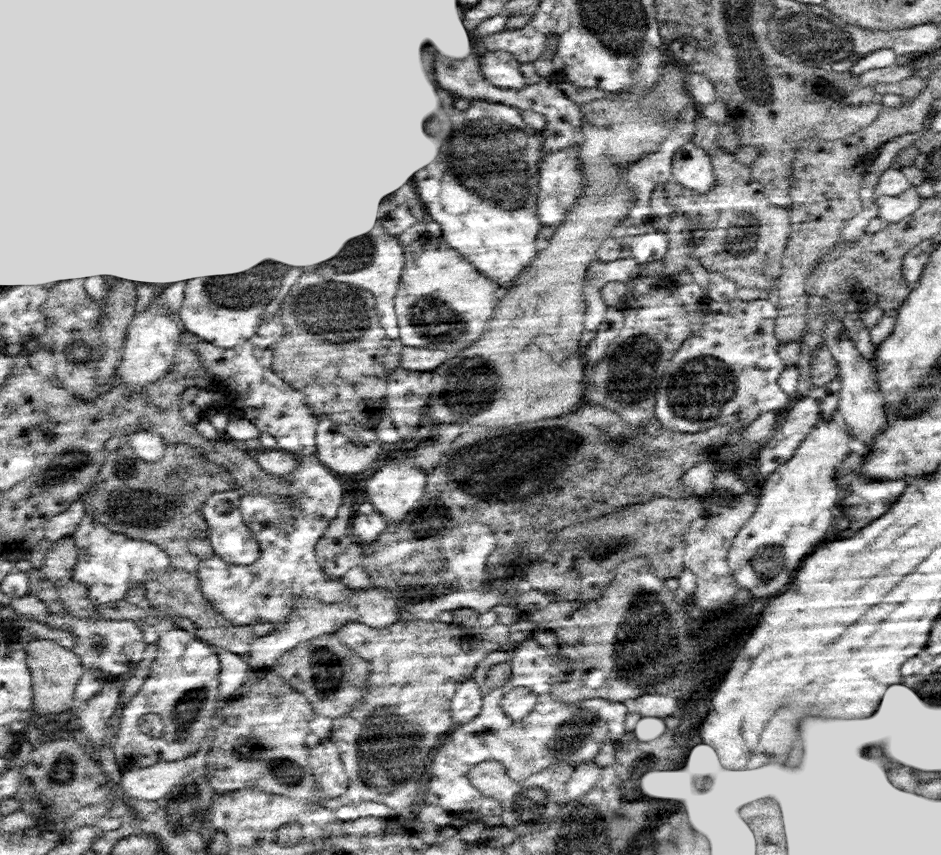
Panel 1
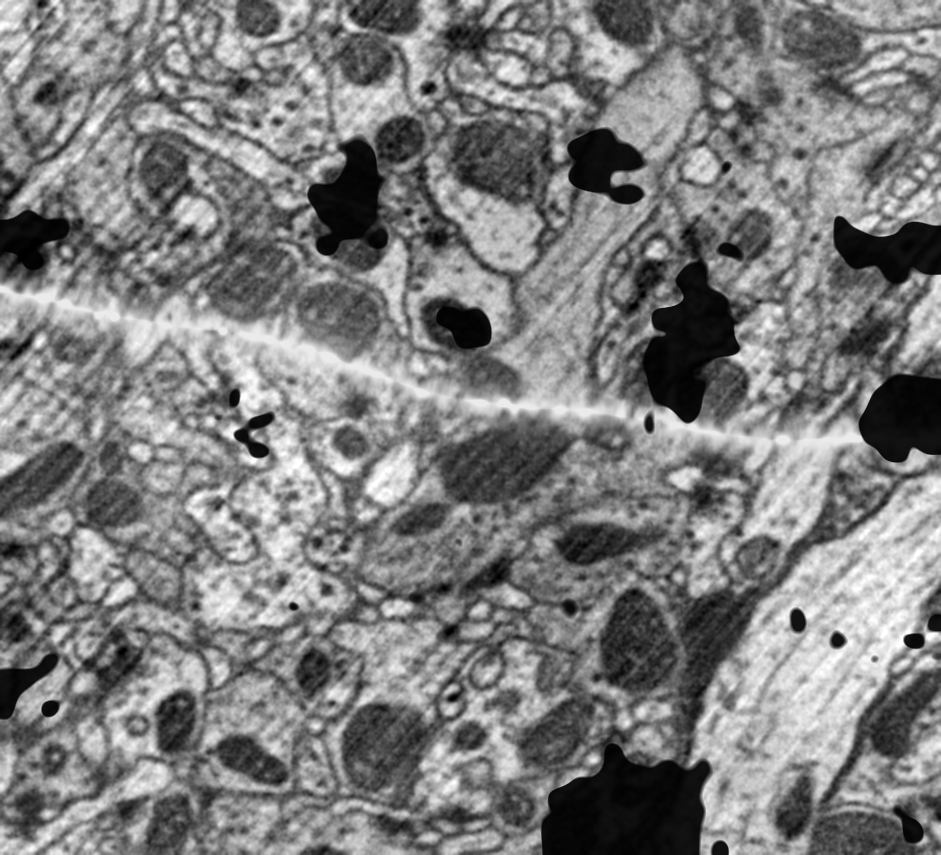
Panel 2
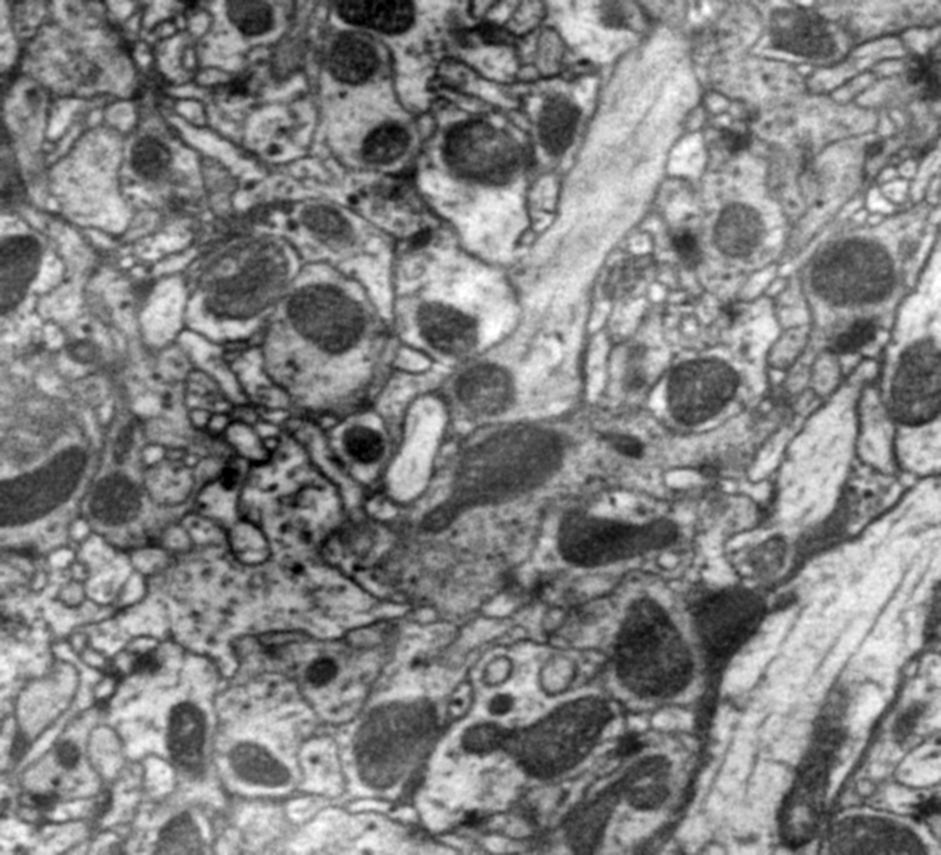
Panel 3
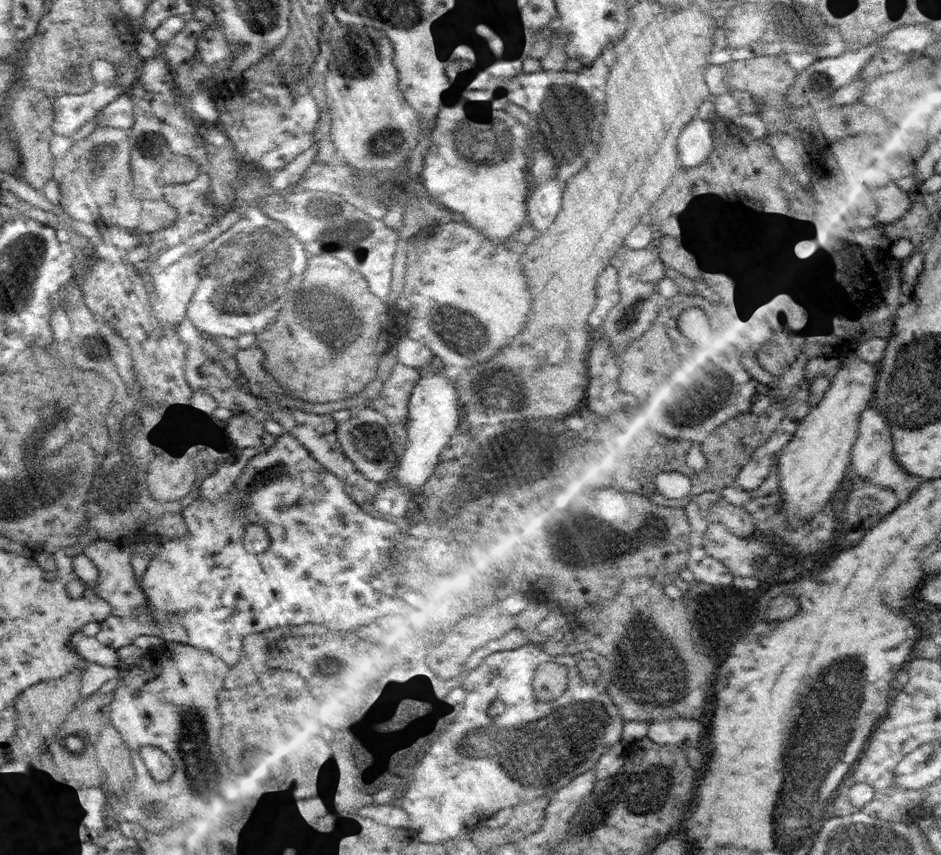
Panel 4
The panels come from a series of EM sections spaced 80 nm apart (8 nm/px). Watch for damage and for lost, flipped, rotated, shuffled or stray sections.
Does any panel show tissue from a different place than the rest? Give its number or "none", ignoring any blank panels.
none

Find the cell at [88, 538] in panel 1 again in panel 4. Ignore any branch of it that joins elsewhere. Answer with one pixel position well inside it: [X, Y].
[115, 584]

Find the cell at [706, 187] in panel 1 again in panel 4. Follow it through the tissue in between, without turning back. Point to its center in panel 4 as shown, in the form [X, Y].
[694, 143]

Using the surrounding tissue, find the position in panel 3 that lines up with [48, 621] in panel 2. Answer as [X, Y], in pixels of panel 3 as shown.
[59, 623]

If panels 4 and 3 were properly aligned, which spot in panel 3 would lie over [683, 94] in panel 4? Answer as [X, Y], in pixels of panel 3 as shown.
[678, 99]

